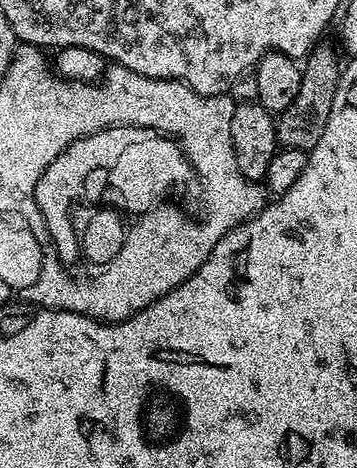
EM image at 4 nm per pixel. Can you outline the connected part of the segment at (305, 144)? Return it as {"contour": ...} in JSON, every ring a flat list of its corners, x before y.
{"contour":[[319,43,306,54,302,65,300,92,297,93,292,107,280,114,278,123,278,143,284,149,311,150,320,143,320,135,324,135,324,127,328,127,328,115,332,115,332,103,336,99,338,79,340,76,339,50,327,43]]}

